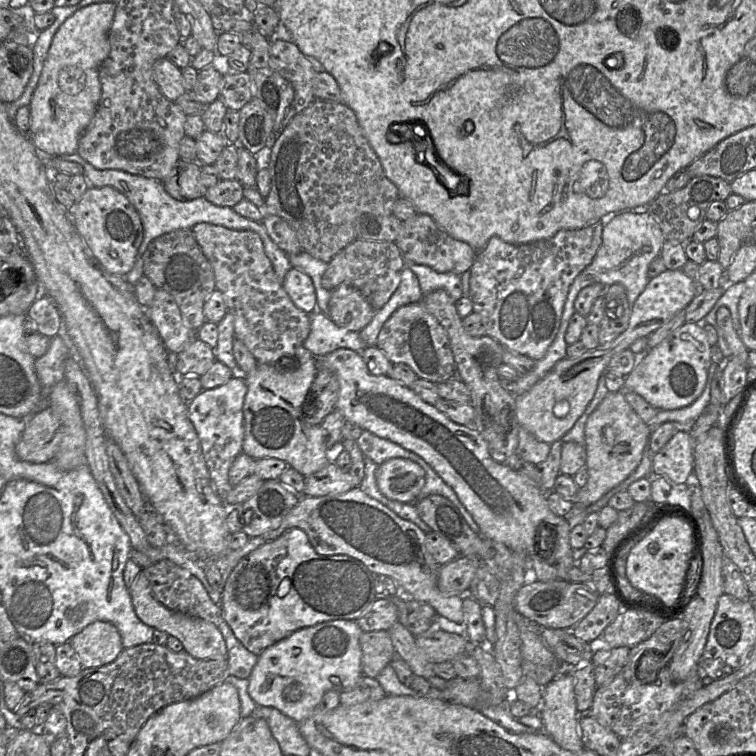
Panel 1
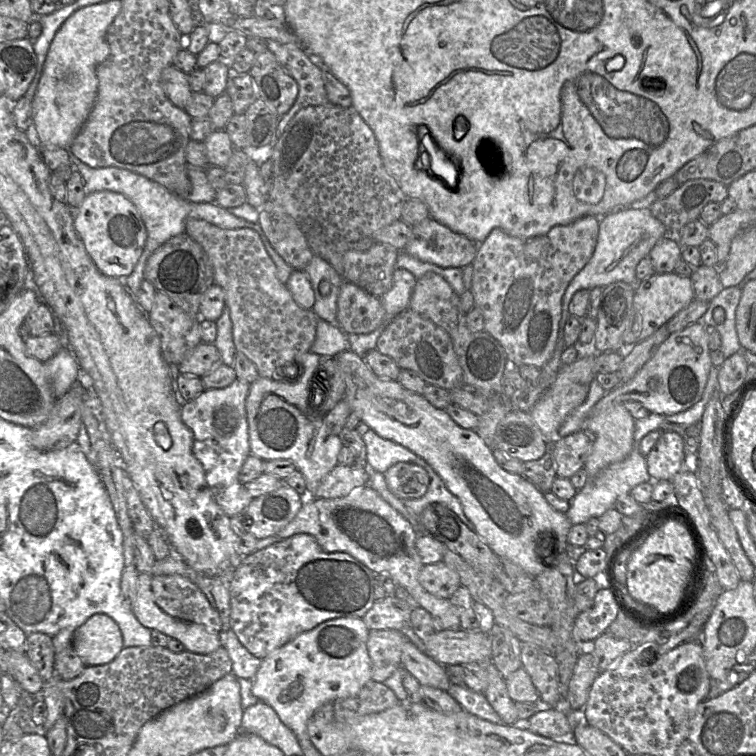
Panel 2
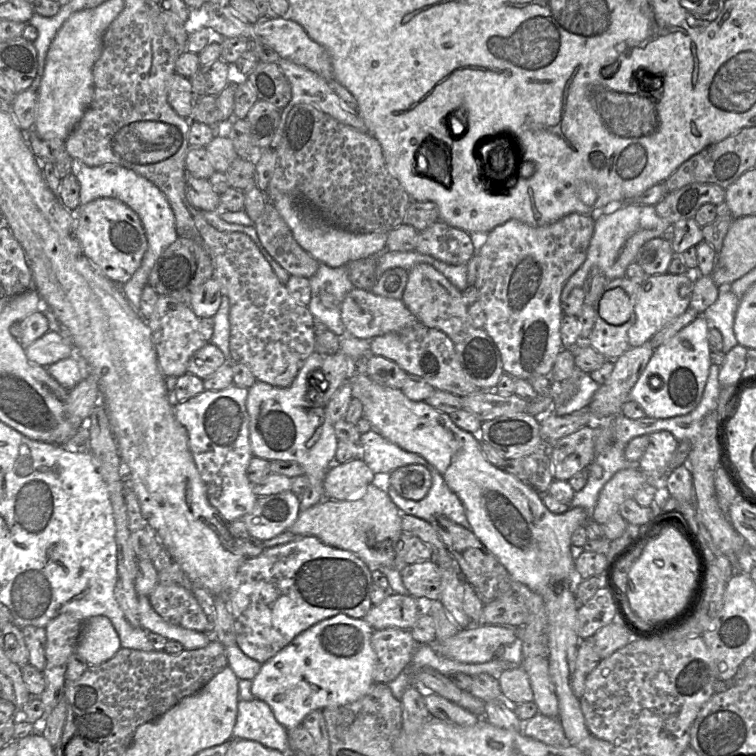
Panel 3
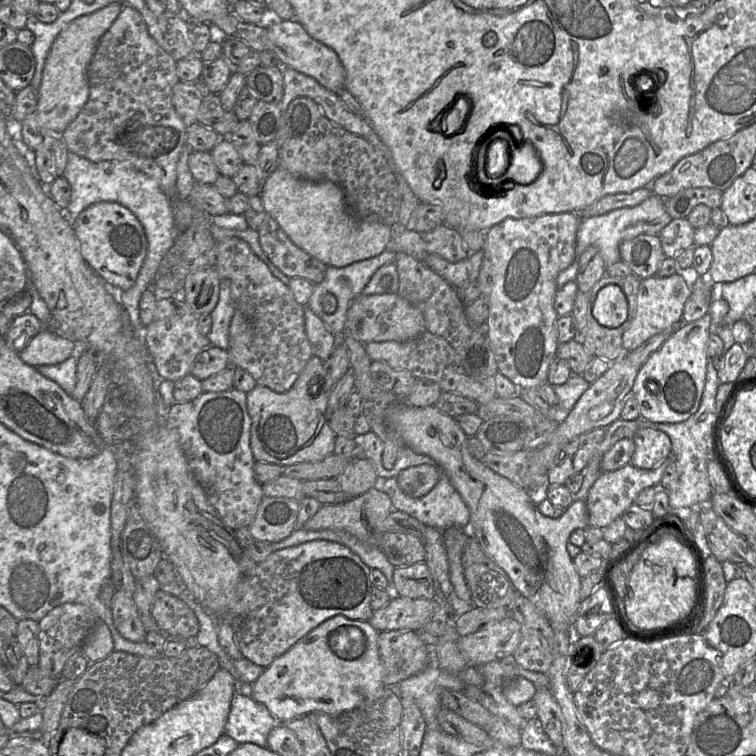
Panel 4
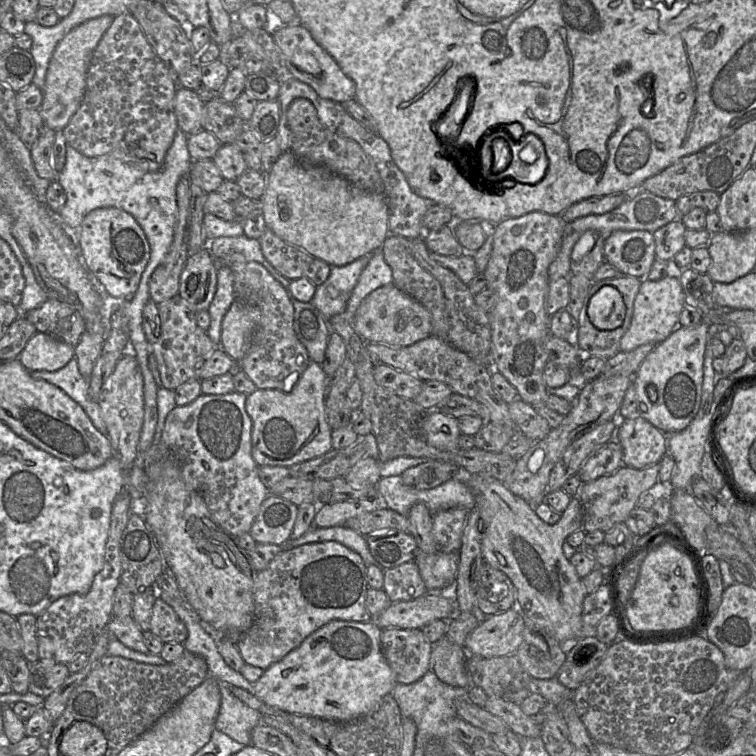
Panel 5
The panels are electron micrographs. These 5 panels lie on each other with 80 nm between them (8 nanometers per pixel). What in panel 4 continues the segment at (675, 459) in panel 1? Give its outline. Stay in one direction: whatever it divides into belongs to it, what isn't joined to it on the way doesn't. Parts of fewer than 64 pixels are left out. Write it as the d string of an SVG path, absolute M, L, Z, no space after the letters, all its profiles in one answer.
M653 428L639 429L632 440L635 450L630 464L640 469L651 469L671 455L671 440L663 431Z

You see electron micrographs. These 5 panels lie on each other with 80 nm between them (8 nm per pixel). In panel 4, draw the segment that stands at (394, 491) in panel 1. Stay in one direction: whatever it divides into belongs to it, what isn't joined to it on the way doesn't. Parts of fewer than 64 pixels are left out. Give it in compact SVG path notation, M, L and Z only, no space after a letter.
M428 464L408 467L397 475L398 486L410 497L422 497L438 483L440 470L439 467Z

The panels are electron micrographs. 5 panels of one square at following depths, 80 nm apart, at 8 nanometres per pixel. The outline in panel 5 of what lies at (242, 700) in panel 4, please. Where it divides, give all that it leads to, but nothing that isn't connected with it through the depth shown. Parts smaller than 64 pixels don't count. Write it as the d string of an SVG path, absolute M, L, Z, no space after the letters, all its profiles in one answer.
M219 682L221 707L216 729L243 745L252 745L252 731L261 724L263 714L249 707L231 691L233 686Z

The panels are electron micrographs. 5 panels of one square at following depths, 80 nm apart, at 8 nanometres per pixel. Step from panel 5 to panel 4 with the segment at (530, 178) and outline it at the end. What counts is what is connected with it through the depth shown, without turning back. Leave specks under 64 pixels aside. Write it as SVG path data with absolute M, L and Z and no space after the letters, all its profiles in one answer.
M508 140L504 145L508 147L507 164L493 165L494 171L491 174L494 174L495 178L502 176L502 173L510 167L512 178L509 183L528 185L534 182L540 175L543 165L533 144L525 141L520 146L520 150L513 150Z

